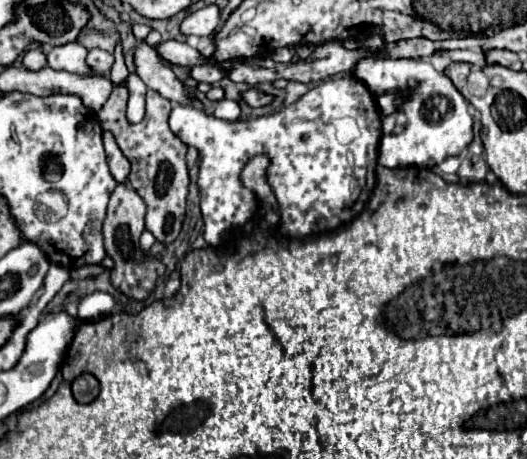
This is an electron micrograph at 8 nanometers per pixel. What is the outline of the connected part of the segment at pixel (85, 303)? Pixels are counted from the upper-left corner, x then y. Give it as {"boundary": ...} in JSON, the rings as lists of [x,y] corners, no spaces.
{"boundary":[[[95,291],[81,298],[79,302],[79,320],[83,322],[91,322],[91,320],[99,320],[111,314],[111,310],[115,308],[115,298],[109,293]]]}

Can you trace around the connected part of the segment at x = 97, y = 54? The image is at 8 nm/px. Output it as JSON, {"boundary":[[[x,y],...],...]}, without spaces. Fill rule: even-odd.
{"boundary":[[[89,50],[85,62],[95,74],[107,76],[111,72],[111,66],[113,66],[113,54],[109,54],[105,50]]]}

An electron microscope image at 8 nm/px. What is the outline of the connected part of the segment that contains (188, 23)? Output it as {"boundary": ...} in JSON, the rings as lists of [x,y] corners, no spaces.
{"boundary":[[[211,4],[205,6],[197,12],[191,12],[183,24],[181,24],[181,32],[183,34],[197,34],[197,36],[211,36],[217,26],[219,26],[221,18],[219,18],[219,6]]]}

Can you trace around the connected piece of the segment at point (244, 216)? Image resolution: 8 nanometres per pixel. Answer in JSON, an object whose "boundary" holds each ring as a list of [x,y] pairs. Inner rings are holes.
{"boundary":[[[355,76],[323,82],[321,88],[309,90],[309,94],[291,106],[285,106],[281,112],[259,116],[249,122],[227,122],[191,106],[173,104],[169,128],[185,144],[195,146],[201,154],[197,184],[201,192],[205,240],[211,246],[221,246],[231,226],[245,224],[255,214],[255,194],[243,188],[239,180],[243,166],[255,154],[263,154],[271,161],[270,166],[267,166],[267,182],[273,188],[279,204],[279,234],[305,238],[327,234],[351,222],[363,210],[375,186],[379,138],[383,134],[379,116],[381,112],[377,108],[375,94],[371,94],[367,86],[359,84],[359,78]],[[323,92],[337,94],[333,96],[337,100],[337,106],[335,100],[331,96],[323,96]],[[329,112],[337,112],[337,116],[327,116]],[[333,118],[355,118],[361,132],[375,132],[375,140],[361,140],[361,154],[355,154],[353,144],[331,140],[329,130],[333,128]],[[305,180],[307,184],[302,184]]]}

